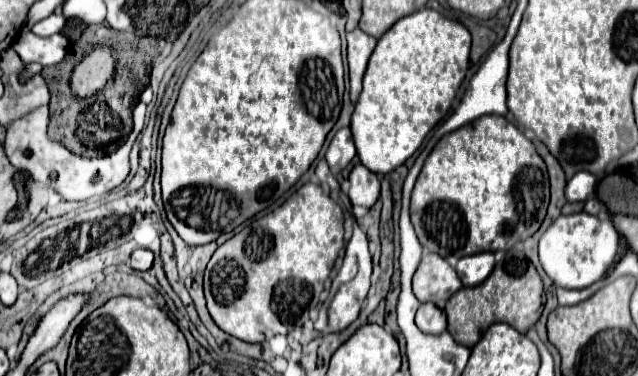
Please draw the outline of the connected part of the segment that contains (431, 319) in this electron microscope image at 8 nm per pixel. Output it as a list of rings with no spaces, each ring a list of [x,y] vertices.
[[[424,303],[416,313],[416,325],[422,333],[438,335],[446,331],[446,315],[434,303]]]

